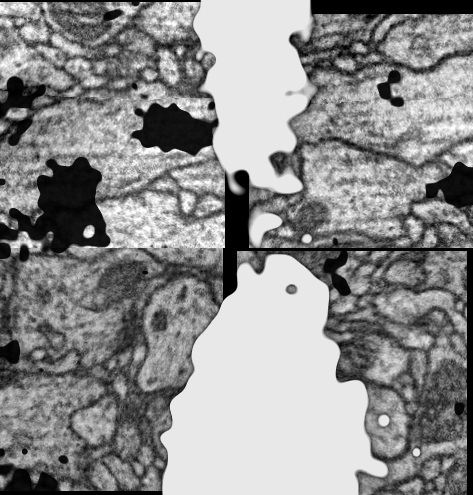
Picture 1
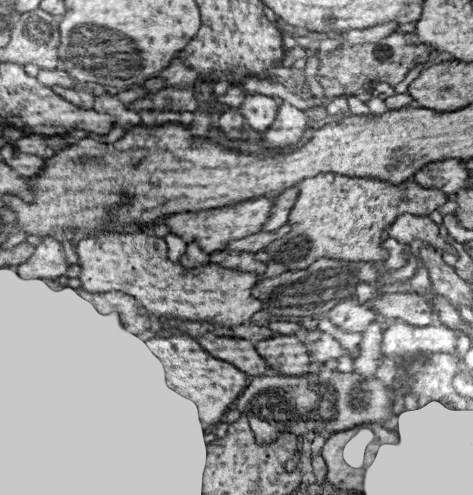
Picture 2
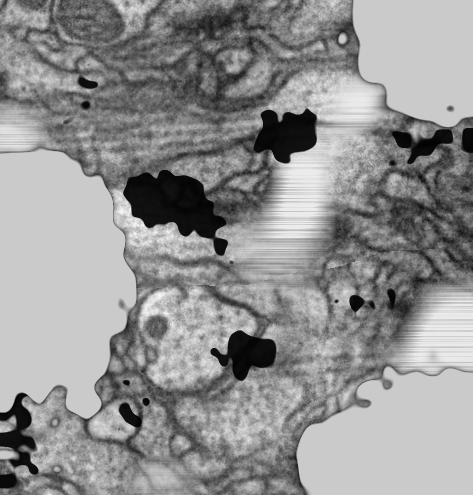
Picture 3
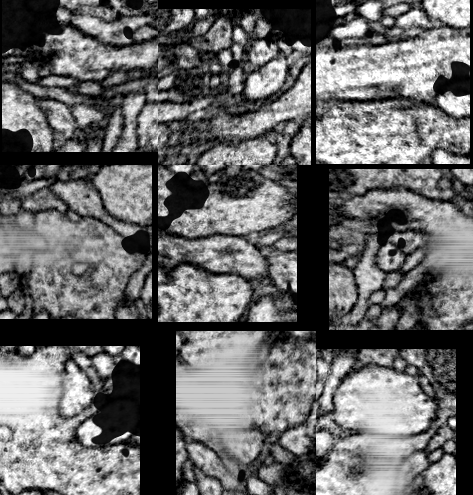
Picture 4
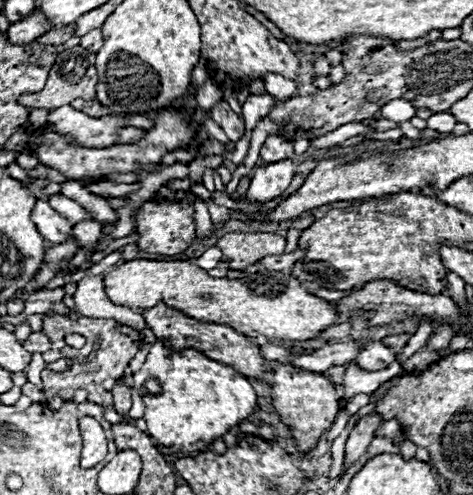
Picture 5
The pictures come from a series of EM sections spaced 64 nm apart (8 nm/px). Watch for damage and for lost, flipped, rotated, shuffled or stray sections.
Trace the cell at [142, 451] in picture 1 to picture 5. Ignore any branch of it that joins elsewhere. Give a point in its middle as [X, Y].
[185, 494]

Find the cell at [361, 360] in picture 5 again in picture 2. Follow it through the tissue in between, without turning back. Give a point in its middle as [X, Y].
[346, 314]

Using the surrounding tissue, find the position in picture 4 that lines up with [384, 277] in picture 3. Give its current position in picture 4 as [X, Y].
[413, 263]

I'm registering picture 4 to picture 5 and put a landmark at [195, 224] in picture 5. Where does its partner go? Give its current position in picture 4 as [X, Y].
[177, 141]

